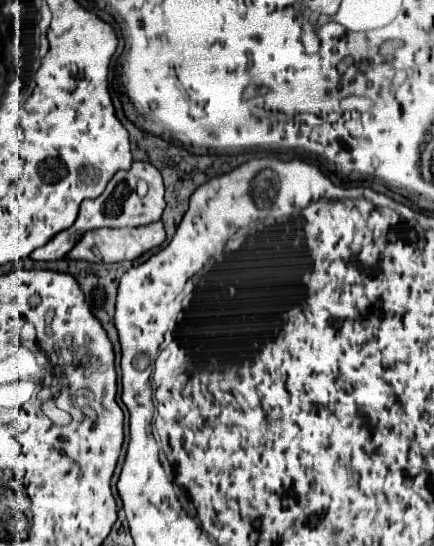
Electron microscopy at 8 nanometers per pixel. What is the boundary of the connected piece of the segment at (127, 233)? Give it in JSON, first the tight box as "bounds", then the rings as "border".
{"bounds":[68,222,166,262],"border":[[[154,222],[150,226],[138,226],[138,228],[122,228],[122,230],[90,230],[86,232],[78,244],[68,252],[70,260],[86,260],[86,262],[122,262],[122,260],[134,260],[142,256],[144,252],[158,248],[166,240],[166,232],[162,222]]]}

